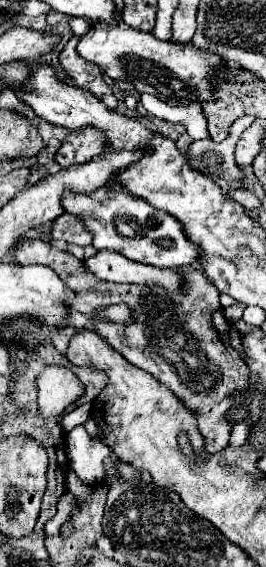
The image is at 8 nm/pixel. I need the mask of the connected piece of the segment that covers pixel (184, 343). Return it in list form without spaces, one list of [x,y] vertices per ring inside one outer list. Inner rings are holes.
[[[20,239],[16,243],[16,263],[40,263],[54,269],[62,283],[78,295],[70,307],[90,317],[96,333],[124,359],[154,375],[162,385],[170,387],[190,411],[198,413],[198,429],[206,439],[206,451],[216,453],[228,447],[232,425],[226,413],[234,407],[234,395],[242,391],[248,381],[248,365],[228,343],[230,325],[222,313],[224,307],[218,301],[220,293],[202,271],[194,267],[176,267],[176,271],[186,275],[186,291],[182,291],[182,295],[166,295],[162,287],[142,287],[142,283],[110,283],[108,287],[108,283],[86,271],[84,261],[38,239]],[[114,303],[124,303],[132,311],[134,323],[124,325],[100,315],[102,307]]]

